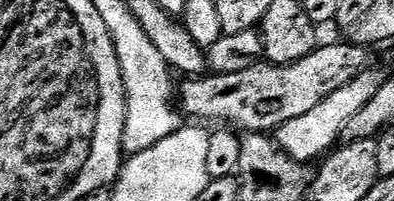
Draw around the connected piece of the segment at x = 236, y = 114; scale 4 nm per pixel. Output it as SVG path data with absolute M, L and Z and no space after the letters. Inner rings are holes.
M344 40L332 42L329 46L317 45L316 50L310 52L310 56L302 56L302 60L294 64L274 66L260 63L241 72L192 76L183 79L181 86L179 83L176 92L178 106L187 117L194 116L196 118L193 119L196 120L226 120L242 126L242 130L246 132L274 132L279 126L286 124L286 120L294 120L294 116L311 112L317 104L326 100L326 96L330 96L330 92L338 92L342 84L350 84L350 80L357 78L363 70L369 69L368 54L369 47L355 46L352 41Z

